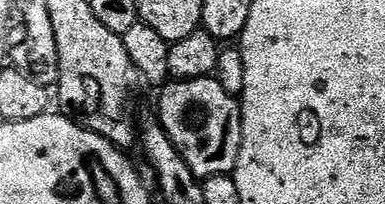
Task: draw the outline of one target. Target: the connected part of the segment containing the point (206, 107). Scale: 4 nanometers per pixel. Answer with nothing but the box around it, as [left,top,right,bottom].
[156,76,242,178]

